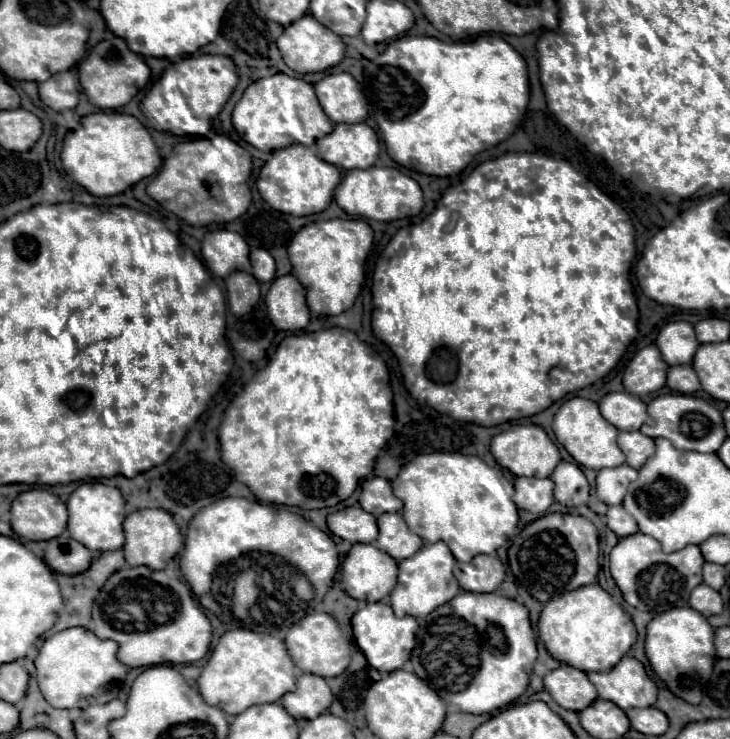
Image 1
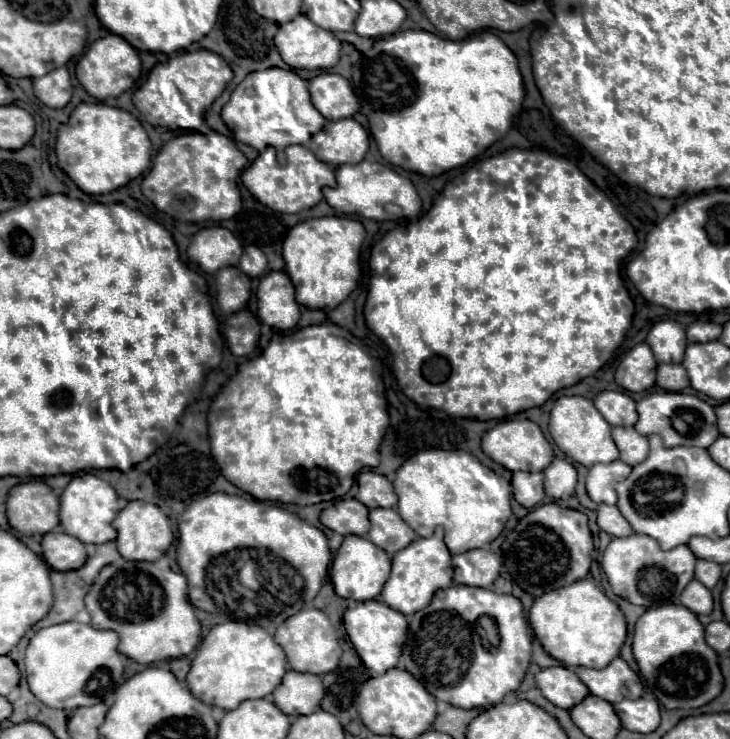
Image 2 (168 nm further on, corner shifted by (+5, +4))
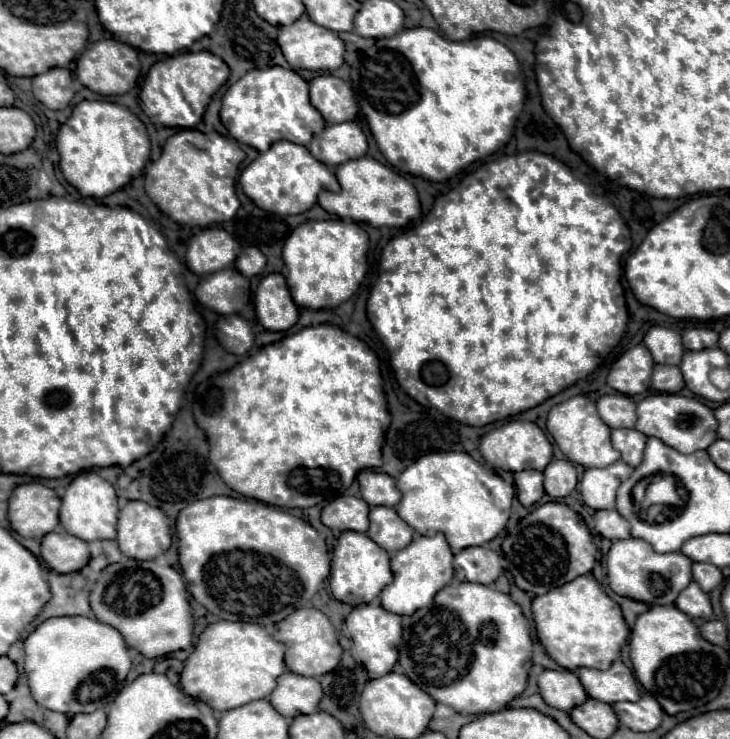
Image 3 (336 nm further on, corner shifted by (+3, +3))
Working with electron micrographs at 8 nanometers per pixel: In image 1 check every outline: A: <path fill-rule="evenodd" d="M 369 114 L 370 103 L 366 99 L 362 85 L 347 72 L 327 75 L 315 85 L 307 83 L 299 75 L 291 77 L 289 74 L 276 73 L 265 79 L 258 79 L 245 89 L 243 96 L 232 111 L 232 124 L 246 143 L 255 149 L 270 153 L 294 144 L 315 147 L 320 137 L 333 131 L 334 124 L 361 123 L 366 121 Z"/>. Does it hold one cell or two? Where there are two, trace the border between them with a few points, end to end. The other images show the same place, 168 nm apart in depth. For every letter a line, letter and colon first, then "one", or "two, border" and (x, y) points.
A: two, border (314, 85), (313, 90), (321, 109), (334, 123)

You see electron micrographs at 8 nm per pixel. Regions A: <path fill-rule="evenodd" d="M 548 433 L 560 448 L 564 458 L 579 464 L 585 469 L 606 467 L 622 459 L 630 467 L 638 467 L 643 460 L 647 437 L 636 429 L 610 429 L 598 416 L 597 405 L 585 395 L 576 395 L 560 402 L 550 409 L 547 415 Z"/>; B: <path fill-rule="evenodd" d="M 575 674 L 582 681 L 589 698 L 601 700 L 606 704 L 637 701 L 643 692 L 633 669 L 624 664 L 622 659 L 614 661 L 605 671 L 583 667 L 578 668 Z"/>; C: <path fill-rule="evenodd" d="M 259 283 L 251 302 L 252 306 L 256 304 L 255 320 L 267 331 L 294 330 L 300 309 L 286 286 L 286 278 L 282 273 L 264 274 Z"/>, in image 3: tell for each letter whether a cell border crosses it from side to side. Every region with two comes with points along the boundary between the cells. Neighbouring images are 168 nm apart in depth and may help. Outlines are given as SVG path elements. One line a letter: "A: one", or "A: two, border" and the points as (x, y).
A: two, border (611, 429), (611, 445), (621, 458)
B: one
C: one

